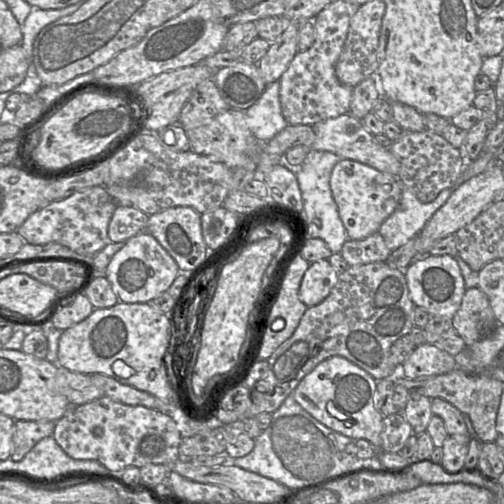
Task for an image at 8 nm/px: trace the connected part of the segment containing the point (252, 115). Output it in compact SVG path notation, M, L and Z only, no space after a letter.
M280 82L267 84L259 99L245 112L247 126L255 138L266 143L287 125L279 98Z

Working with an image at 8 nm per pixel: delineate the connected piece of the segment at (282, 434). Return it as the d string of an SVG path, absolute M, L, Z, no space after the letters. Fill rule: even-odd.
M292 393L286 397L282 405L271 414L270 425L254 439L252 451L240 458L232 459L234 466L272 479L288 488L304 486L330 476L343 476L355 472L362 467L372 471L379 471L382 466L377 455L369 459L359 459L356 456L346 455L345 447L354 439L338 433L313 418L293 398Z

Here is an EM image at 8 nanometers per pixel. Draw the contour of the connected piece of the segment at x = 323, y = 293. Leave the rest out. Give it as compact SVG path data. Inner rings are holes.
M327 259L311 263L305 272L298 297L308 308L321 303L336 285L339 274Z

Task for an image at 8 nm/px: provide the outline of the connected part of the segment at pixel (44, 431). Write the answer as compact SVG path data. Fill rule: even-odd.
M15 420L10 459L18 462L43 438L52 436L55 422Z

